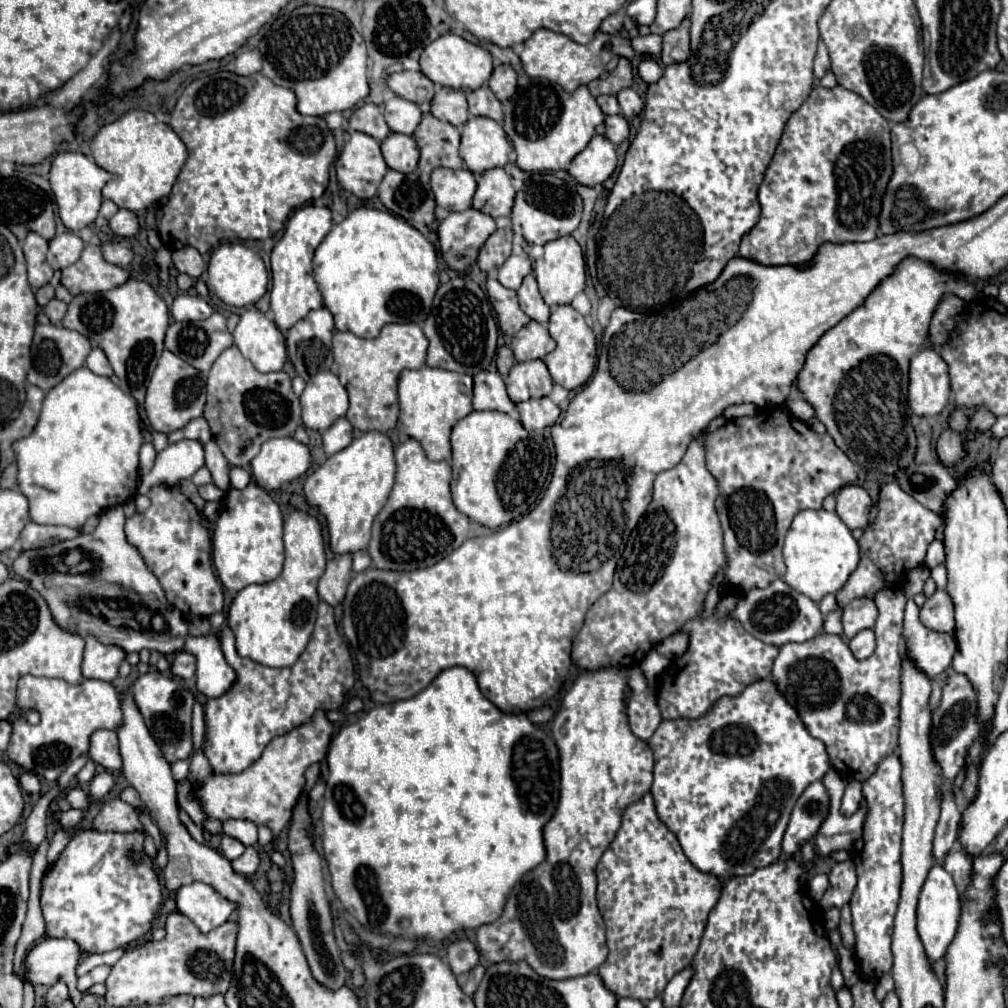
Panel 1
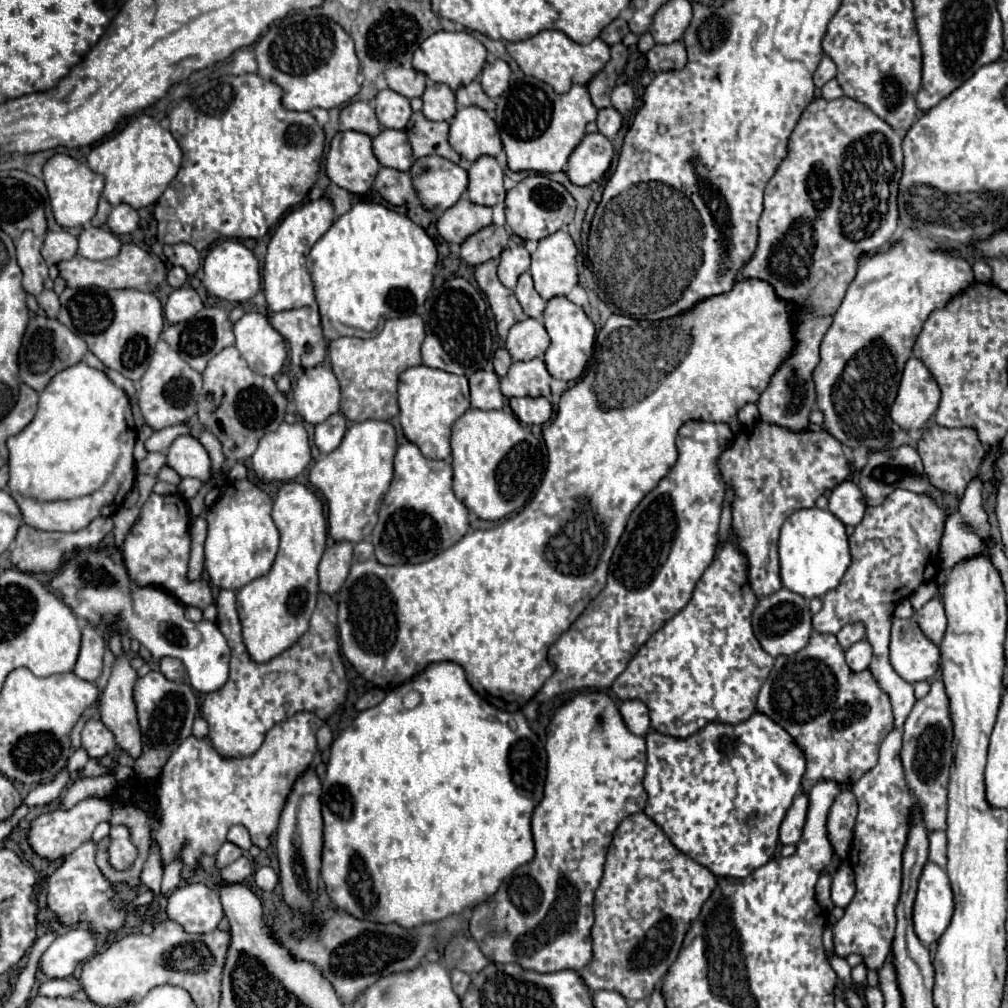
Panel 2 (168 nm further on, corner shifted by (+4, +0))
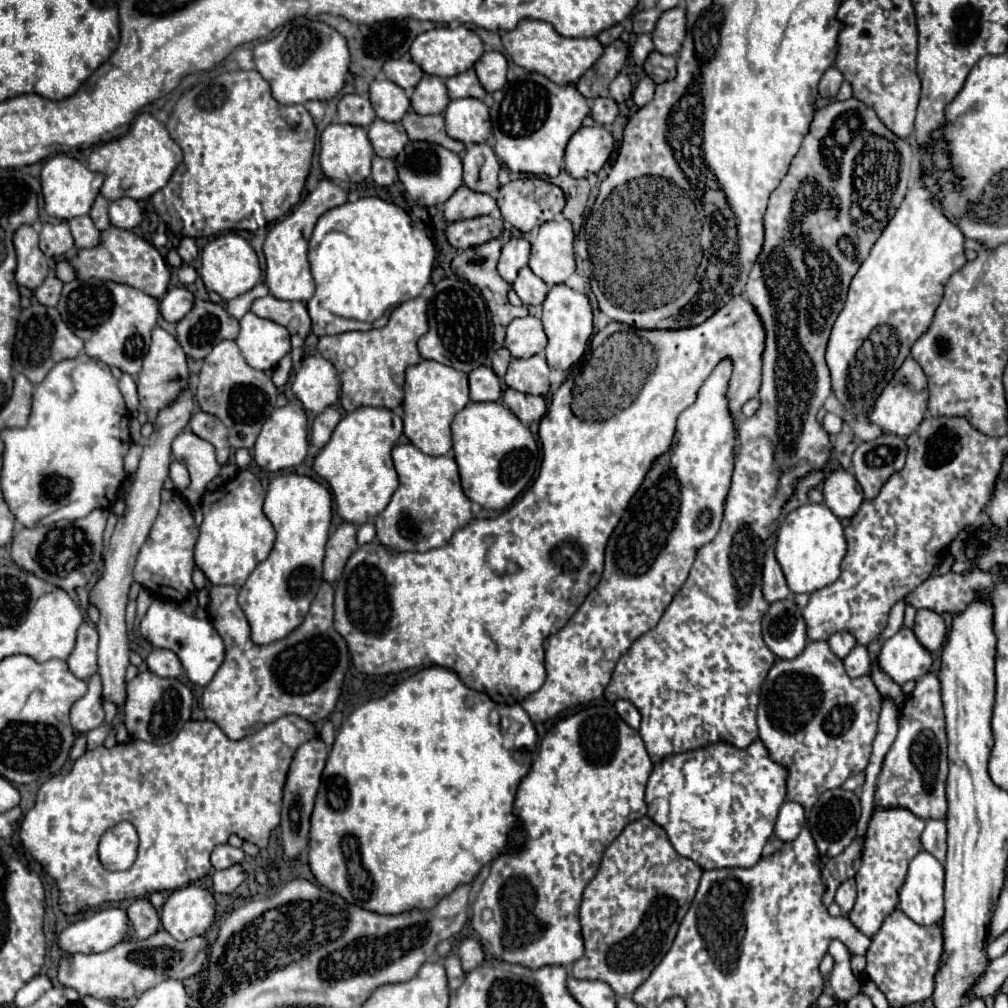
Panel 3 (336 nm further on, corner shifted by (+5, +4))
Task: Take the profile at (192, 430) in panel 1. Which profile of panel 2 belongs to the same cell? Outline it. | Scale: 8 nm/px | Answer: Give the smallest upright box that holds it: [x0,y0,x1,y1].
[146,424,190,452]

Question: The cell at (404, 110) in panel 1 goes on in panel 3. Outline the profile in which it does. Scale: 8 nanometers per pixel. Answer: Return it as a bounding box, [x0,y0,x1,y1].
[369,80,409,122]

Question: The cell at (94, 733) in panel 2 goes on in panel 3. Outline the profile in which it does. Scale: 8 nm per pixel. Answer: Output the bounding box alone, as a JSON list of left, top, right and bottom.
[71,674,103,732]

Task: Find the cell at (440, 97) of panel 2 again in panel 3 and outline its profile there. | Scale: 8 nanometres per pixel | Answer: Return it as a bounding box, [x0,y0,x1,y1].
[411,76,449,114]

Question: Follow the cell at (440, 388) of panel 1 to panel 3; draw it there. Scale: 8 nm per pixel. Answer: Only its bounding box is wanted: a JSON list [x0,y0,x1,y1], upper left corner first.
[403,360,469,456]

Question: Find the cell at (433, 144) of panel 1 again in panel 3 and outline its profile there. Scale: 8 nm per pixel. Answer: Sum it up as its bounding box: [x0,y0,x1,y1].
[401,112,465,154]

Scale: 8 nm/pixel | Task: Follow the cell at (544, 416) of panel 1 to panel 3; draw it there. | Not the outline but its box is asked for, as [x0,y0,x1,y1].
[503,388,547,424]

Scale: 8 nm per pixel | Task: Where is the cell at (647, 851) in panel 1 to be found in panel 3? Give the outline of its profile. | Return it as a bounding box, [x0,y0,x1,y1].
[573,818,703,996]

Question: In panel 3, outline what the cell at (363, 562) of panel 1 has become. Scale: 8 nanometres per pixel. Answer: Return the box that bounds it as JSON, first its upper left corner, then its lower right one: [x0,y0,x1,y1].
[357,522,375,546]

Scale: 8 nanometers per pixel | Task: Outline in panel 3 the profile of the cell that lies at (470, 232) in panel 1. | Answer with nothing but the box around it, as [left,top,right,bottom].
[445,186,497,222]

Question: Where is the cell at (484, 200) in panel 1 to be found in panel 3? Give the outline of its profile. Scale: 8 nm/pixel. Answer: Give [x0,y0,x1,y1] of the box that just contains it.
[463,144,499,194]

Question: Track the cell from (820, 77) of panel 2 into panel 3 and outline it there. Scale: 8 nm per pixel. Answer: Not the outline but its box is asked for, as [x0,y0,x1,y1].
[819,68,843,98]

